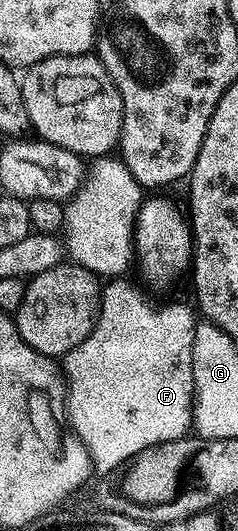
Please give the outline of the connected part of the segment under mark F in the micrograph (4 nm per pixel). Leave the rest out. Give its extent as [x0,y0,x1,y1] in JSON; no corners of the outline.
[61,280,196,475]

